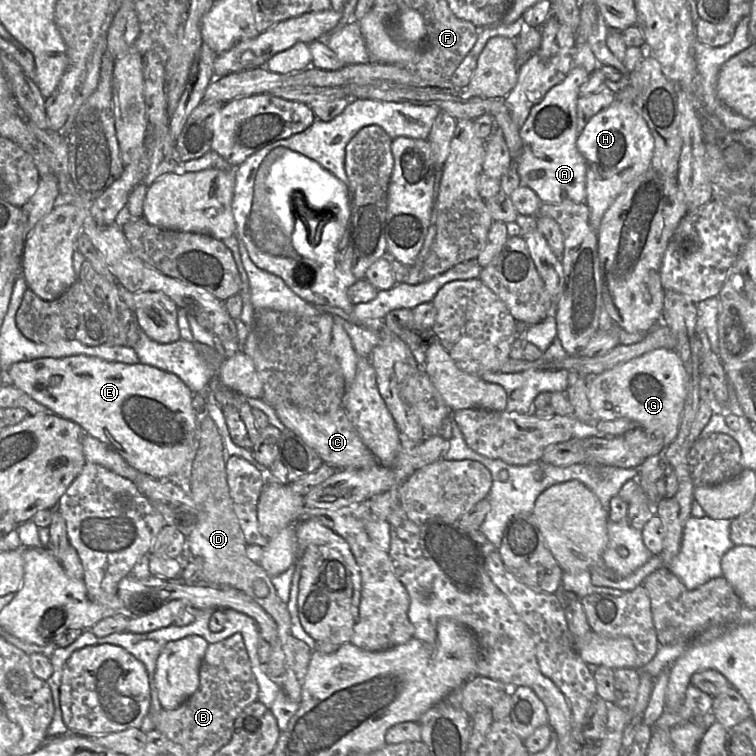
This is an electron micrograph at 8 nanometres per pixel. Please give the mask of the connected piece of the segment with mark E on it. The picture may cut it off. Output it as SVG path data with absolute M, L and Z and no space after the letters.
M78 354L63 358L43 357L29 361L17 362L9 368L8 379L10 384L24 391L35 401L48 408L51 413L80 425L85 433L105 443L115 452L120 454L122 458L136 470L156 479L167 479L177 483L182 488L187 489L187 484L190 481L192 464L198 449L197 428L200 416L194 407L193 392L176 375L147 364L107 362L97 357Z

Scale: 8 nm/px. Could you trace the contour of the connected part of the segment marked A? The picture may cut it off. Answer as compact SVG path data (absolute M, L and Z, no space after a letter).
M574 66L565 80L531 109L520 129L522 153L514 165L521 184L532 189L542 203L584 202L586 199L587 163L577 149L576 140L579 136L577 101L580 87L589 75L583 67Z

